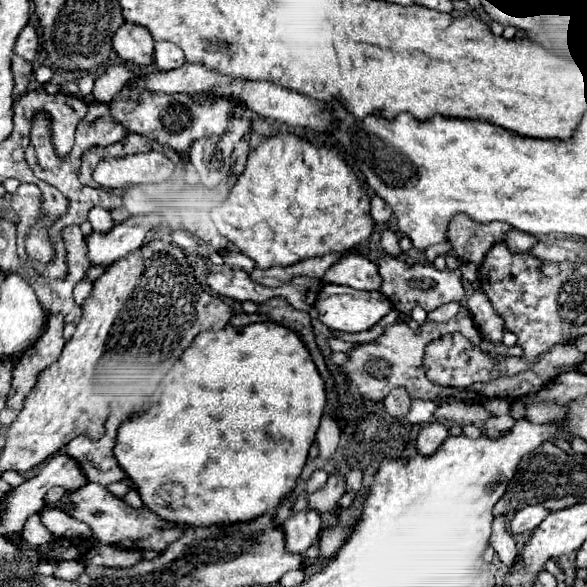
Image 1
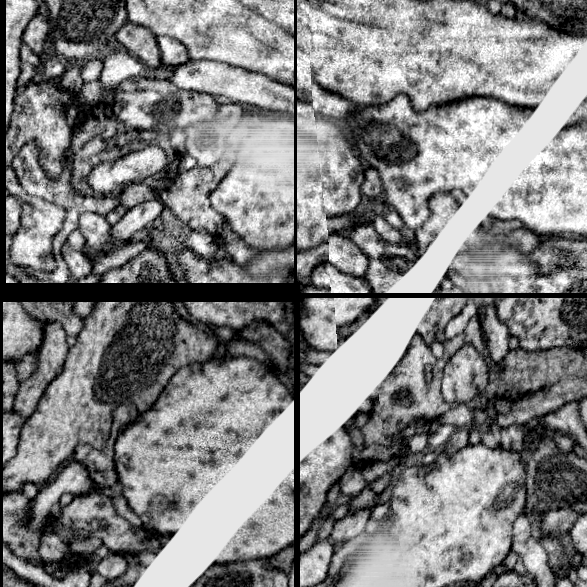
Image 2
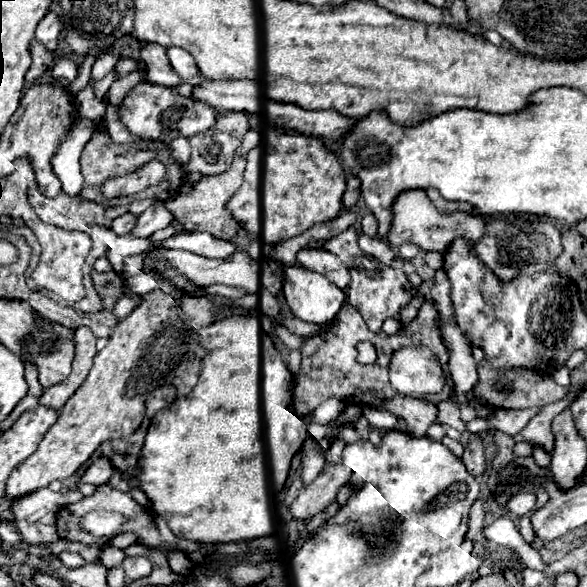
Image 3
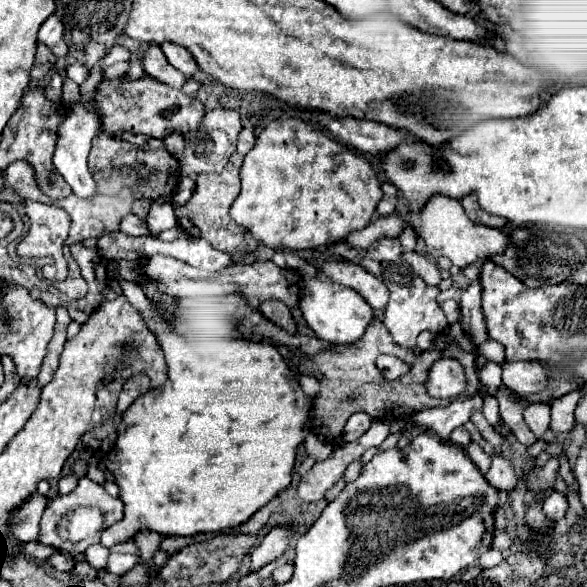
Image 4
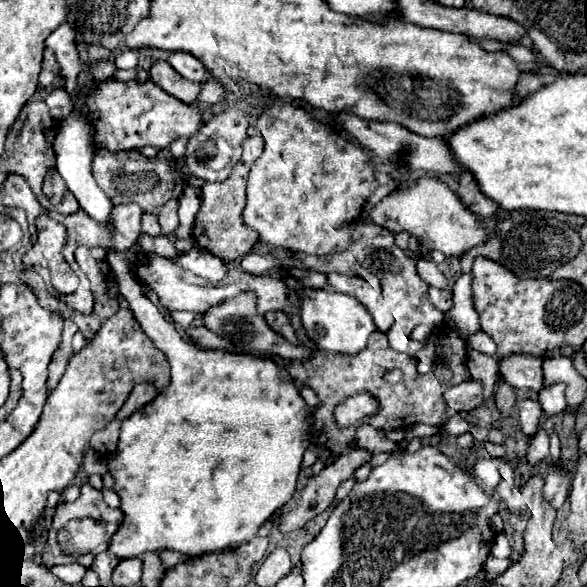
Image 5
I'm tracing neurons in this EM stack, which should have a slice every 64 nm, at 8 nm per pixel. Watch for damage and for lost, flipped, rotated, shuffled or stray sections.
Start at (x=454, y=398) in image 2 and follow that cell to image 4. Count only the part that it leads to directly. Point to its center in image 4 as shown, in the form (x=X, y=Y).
(x=446, y=379)

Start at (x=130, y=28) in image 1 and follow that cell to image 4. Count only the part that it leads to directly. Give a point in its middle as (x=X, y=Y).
(x=156, y=65)

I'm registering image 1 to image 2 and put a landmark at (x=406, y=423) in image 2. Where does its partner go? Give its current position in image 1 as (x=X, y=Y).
(x=381, y=398)

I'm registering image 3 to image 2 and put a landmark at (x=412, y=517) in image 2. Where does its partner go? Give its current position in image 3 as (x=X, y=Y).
(x=386, y=520)

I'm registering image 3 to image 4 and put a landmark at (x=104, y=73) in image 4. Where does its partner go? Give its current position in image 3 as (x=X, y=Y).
(x=103, y=72)

